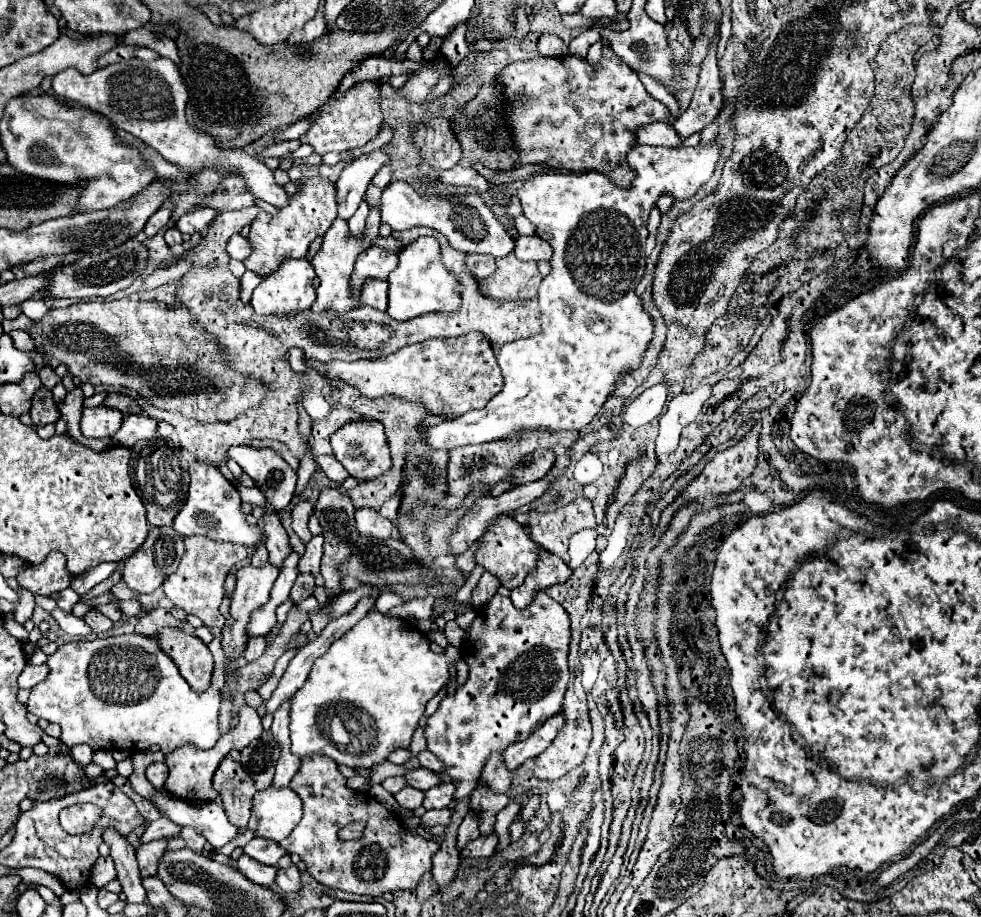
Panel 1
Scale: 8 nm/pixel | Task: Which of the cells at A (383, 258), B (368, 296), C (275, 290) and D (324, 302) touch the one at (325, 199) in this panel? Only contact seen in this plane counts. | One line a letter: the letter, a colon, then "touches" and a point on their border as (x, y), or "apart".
A: apart
B: apart
C: touches (280, 263)
D: touches (329, 226)

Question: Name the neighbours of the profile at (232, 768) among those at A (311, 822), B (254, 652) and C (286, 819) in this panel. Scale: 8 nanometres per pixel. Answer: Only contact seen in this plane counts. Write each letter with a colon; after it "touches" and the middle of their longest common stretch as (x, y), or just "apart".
A: apart
B: apart
C: touches (251, 802)

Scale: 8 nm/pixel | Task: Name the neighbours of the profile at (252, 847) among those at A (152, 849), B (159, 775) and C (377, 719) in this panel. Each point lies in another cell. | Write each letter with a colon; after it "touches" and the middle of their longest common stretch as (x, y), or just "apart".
A: apart
B: apart
C: apart

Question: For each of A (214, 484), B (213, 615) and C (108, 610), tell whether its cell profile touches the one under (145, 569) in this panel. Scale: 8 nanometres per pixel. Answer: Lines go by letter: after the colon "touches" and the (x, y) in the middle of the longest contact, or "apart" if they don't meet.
A: touches (177, 531)
B: touches (178, 563)
C: apart

